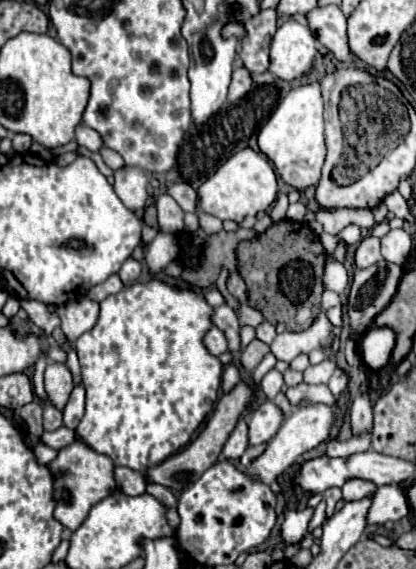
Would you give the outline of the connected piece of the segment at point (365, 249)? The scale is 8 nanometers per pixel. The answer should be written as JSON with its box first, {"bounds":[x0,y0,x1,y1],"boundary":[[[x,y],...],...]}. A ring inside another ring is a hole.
{"bounds":[356,237,382,267],"boundary":[[[364,237],[360,243],[358,243],[358,249],[356,249],[356,265],[358,267],[370,267],[374,263],[378,263],[382,259],[382,253],[380,253],[380,239],[378,237]]]}

